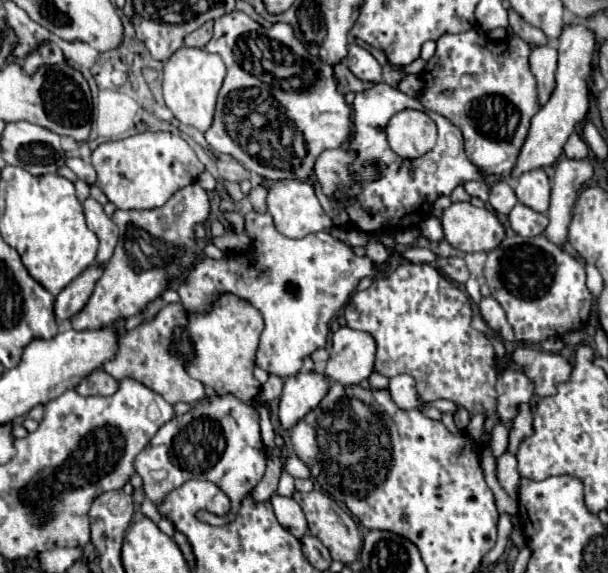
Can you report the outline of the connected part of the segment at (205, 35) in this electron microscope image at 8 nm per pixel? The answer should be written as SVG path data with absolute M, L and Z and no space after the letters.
M202 25L202 27L198 27L196 31L192 31L186 39L184 39L184 45L188 45L188 47L204 47L208 41L210 41L210 37L212 37L212 33Z

